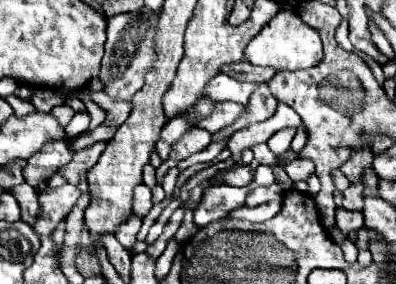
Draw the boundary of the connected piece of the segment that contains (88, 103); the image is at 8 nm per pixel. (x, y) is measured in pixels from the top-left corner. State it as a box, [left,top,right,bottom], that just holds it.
[83,99,105,131]

